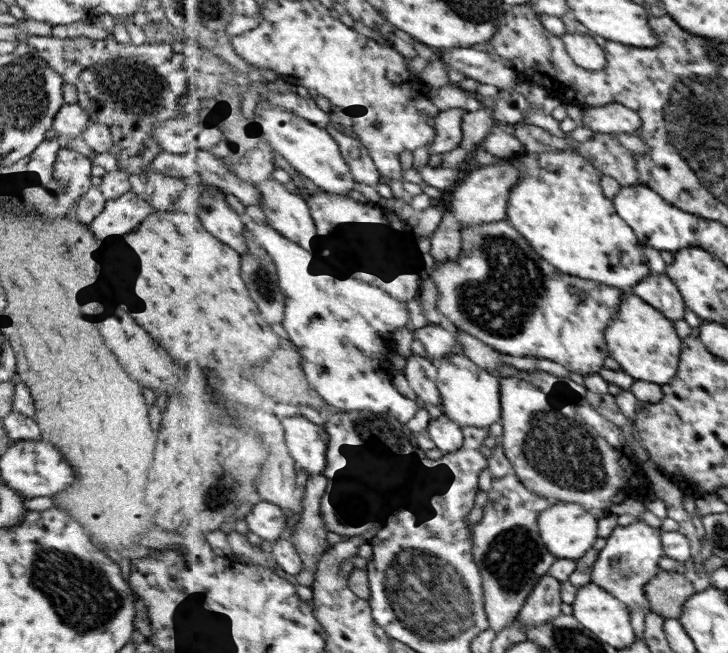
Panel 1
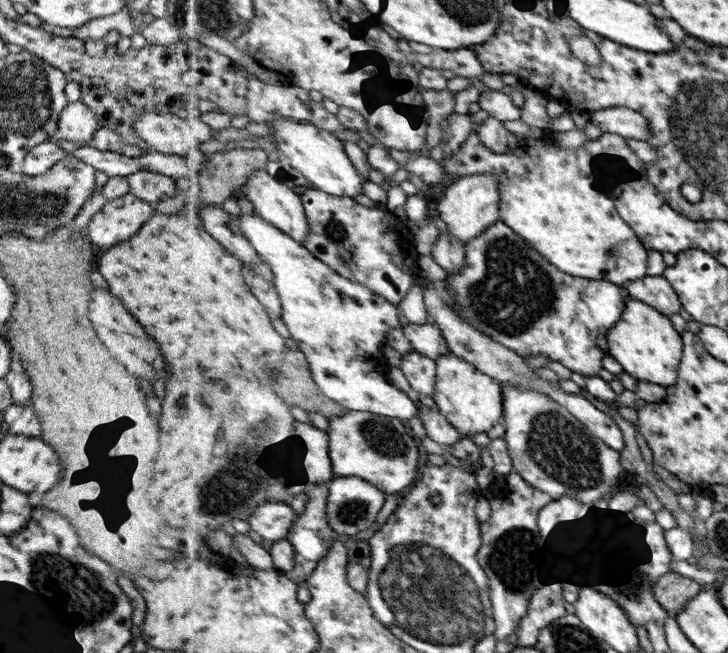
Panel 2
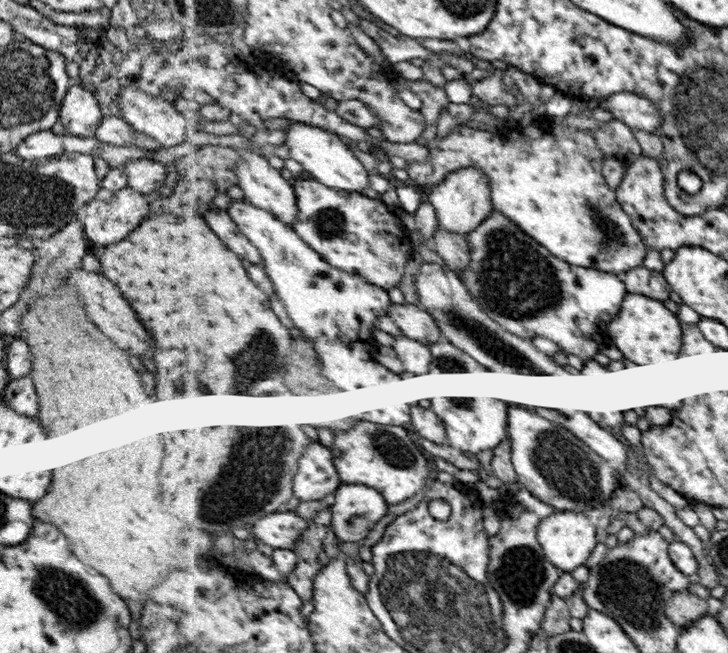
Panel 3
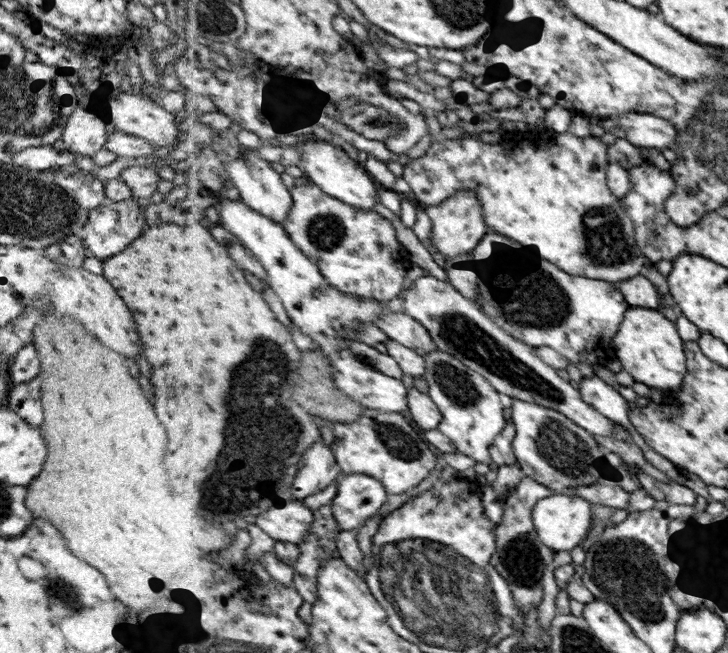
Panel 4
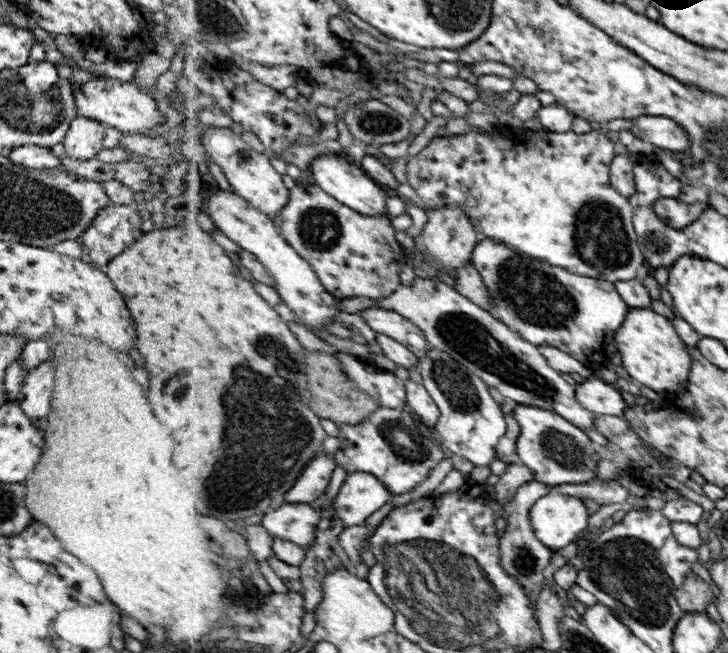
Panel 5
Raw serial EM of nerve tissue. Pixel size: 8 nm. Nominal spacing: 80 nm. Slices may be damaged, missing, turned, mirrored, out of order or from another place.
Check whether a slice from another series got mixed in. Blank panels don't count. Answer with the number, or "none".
none

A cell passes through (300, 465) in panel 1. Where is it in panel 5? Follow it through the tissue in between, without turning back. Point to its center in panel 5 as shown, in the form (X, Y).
(313, 485)

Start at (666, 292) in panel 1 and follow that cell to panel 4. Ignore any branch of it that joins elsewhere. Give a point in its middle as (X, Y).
(640, 291)

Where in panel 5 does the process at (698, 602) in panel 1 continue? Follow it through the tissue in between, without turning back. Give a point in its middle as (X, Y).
(697, 636)

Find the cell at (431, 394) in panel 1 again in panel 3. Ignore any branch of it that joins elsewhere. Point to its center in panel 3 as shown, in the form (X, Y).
(416, 358)

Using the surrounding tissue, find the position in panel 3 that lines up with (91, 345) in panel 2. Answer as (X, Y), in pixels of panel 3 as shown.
(89, 333)

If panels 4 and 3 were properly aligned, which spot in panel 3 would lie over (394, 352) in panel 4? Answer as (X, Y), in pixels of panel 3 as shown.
(392, 340)

